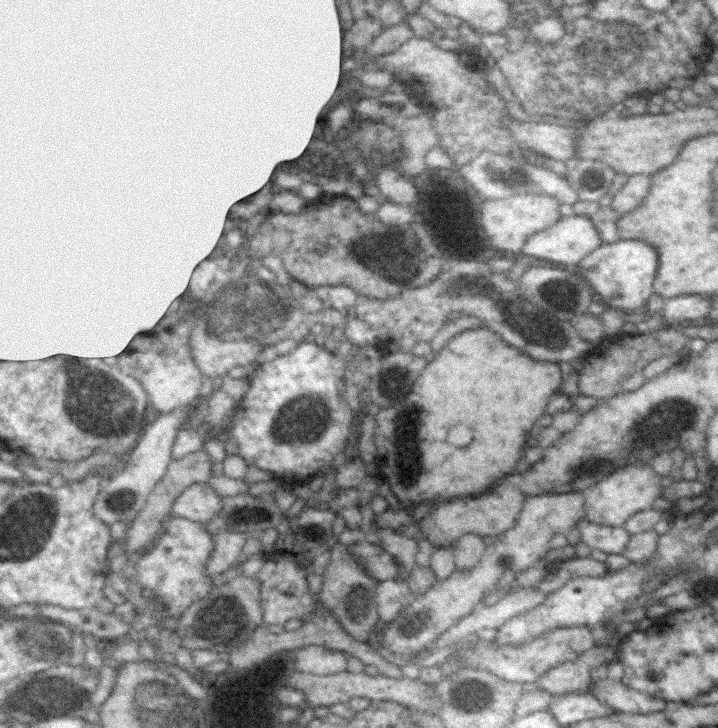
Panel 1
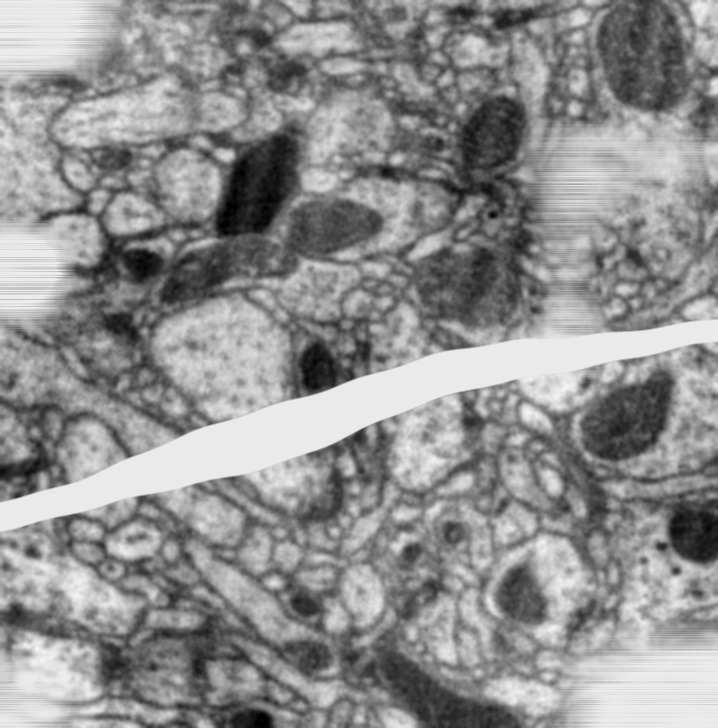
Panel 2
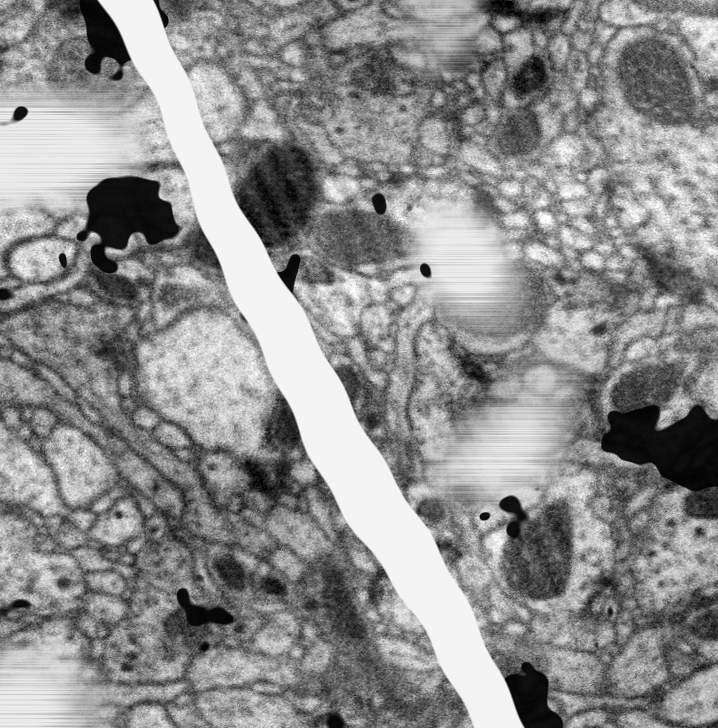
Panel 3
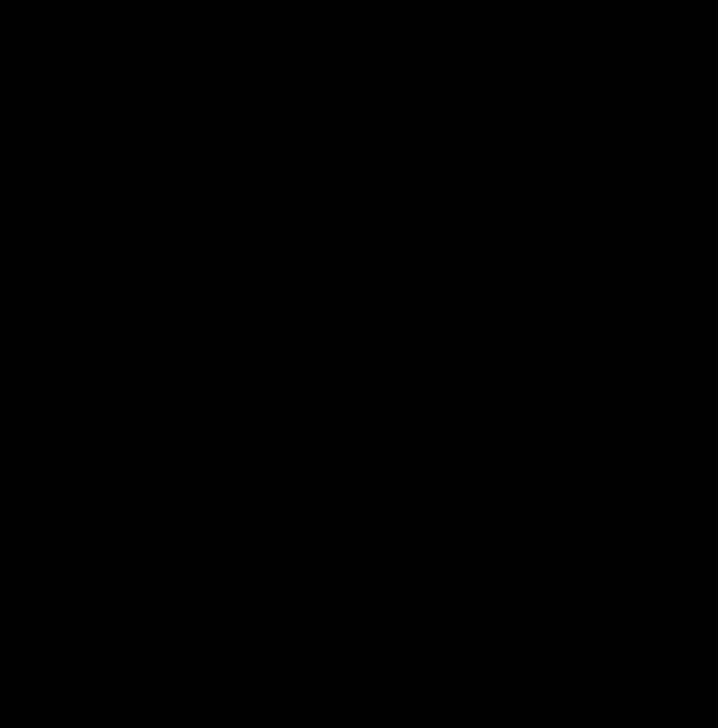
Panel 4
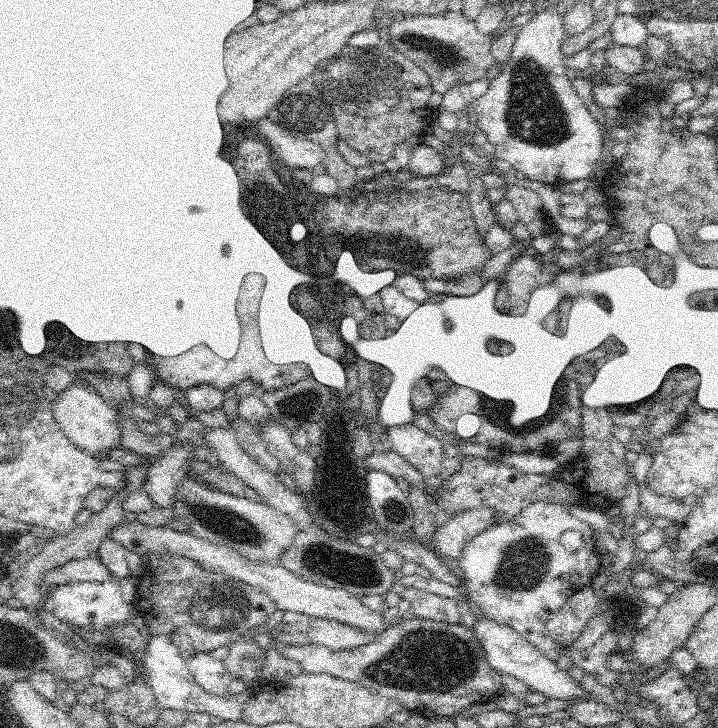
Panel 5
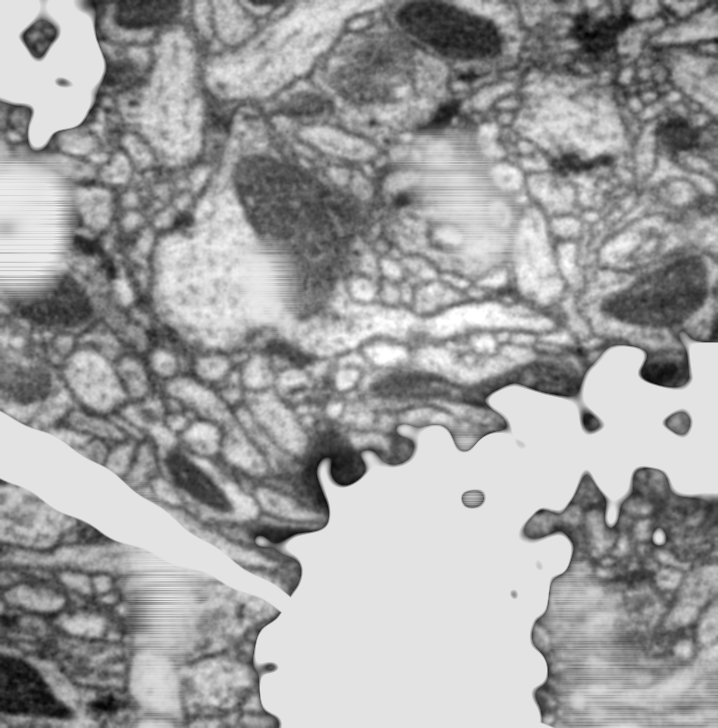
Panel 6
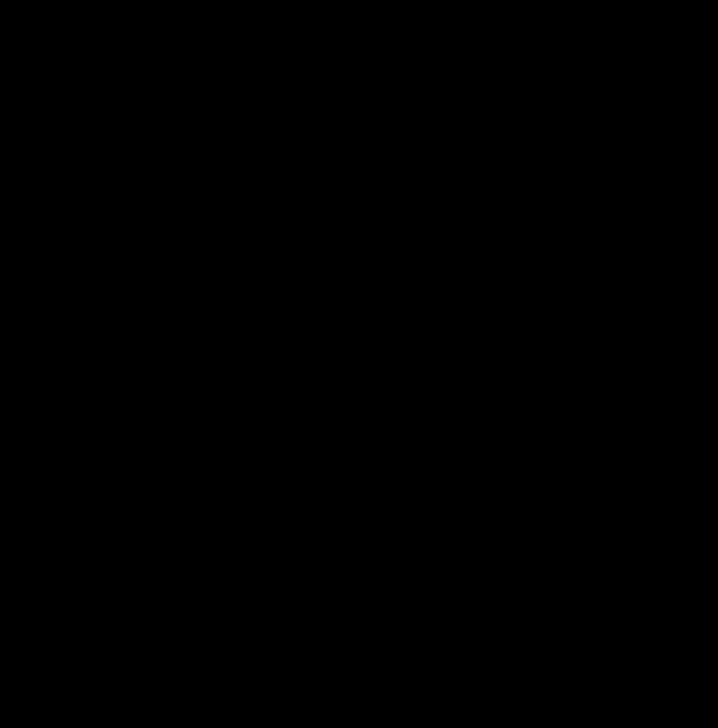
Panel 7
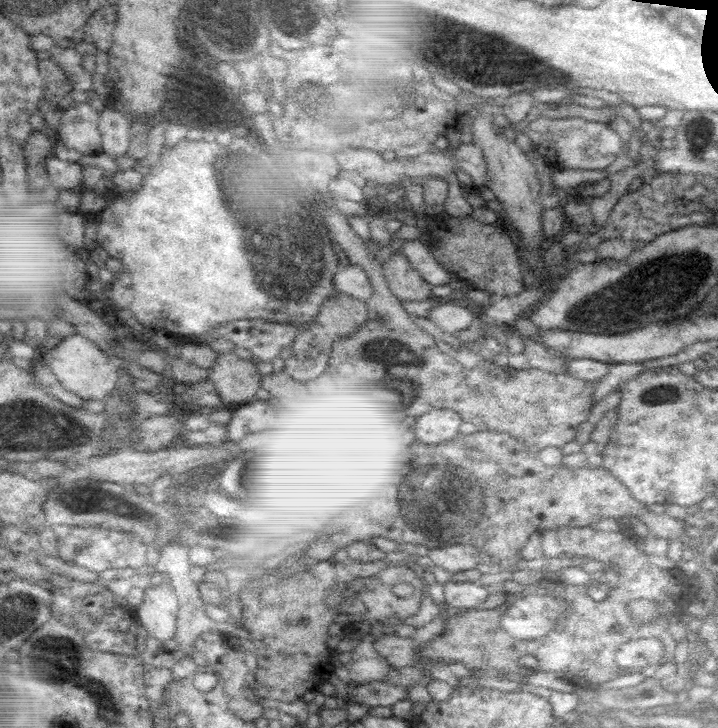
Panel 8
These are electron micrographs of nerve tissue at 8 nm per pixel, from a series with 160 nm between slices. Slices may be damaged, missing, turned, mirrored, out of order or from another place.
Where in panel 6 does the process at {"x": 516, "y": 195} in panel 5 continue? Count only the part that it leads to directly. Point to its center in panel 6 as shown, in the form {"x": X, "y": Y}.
{"x": 556, "y": 195}

